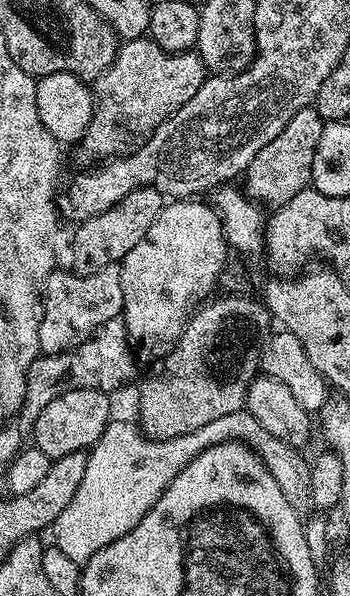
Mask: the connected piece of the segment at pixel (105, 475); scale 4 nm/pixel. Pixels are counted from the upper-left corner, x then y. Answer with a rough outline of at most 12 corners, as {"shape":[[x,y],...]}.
{"shape":[[249,410],[157,442],[110,421],[51,527],[70,560],[127,536],[208,446],[243,442],[294,501],[294,447]]}

